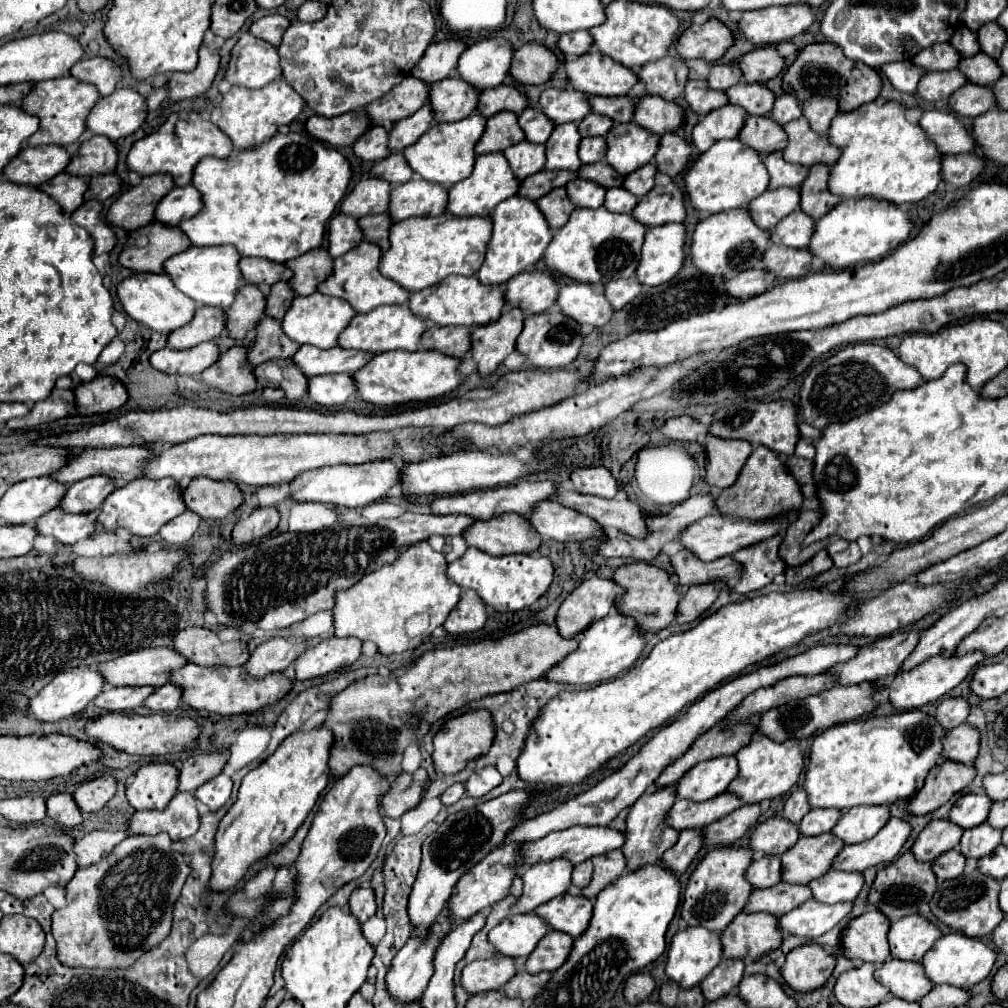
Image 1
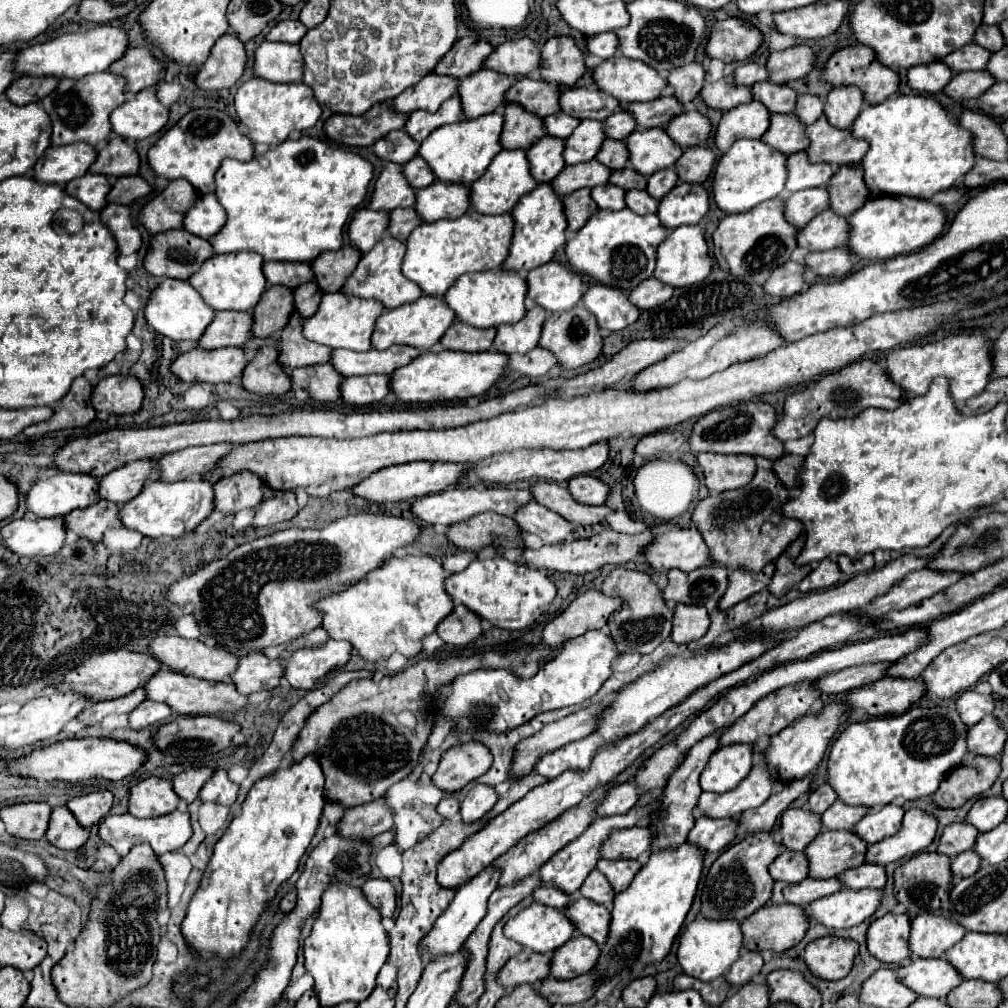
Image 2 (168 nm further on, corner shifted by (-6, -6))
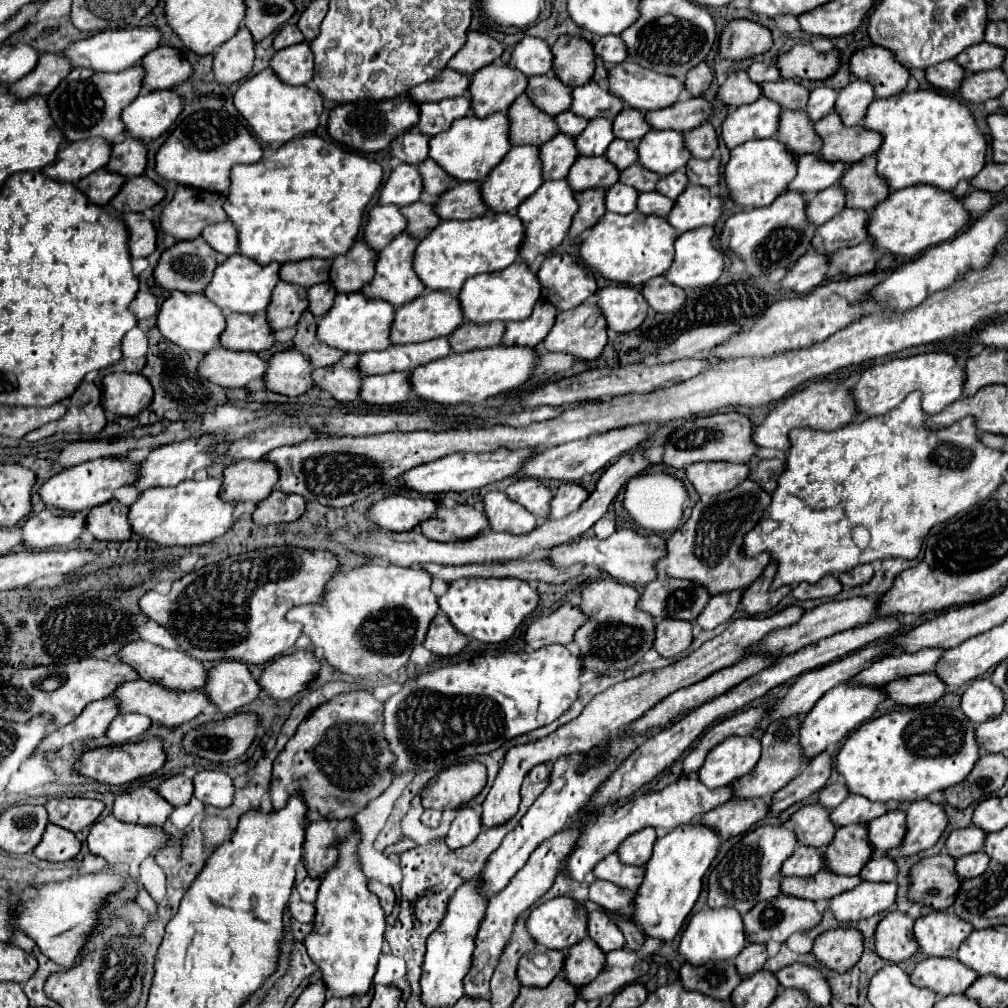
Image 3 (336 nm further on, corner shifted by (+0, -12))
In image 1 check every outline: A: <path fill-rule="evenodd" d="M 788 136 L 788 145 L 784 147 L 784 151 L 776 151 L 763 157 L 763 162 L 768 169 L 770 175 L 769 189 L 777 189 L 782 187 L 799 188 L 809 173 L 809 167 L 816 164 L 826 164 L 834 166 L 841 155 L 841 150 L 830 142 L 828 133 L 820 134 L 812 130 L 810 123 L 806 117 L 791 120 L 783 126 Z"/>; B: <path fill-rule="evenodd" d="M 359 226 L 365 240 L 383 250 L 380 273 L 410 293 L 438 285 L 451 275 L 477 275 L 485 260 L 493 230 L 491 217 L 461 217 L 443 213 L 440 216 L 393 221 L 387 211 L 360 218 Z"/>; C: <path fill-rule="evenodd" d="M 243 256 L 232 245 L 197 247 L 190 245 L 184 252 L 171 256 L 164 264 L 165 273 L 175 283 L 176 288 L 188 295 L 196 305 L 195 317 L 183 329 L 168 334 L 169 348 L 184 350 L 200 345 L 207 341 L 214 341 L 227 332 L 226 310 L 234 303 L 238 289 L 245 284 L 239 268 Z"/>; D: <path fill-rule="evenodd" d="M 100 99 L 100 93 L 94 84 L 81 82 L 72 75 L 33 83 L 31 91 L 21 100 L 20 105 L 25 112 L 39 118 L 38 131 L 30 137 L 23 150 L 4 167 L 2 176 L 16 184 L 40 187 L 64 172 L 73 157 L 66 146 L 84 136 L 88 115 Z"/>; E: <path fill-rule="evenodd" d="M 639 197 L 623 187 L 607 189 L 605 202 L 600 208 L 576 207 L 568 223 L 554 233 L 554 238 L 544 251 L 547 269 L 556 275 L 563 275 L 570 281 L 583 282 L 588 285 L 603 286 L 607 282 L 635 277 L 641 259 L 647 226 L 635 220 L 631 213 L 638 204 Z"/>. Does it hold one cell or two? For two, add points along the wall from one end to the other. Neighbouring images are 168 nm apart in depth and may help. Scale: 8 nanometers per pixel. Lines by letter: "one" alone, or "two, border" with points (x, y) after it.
A: two, border (782, 151), (782, 156), (787, 161), (808, 167)
B: two, border (393, 221), (388, 232), (389, 247), (383, 252)
C: two, border (199, 307), (202, 305), (213, 305), (220, 307), (224, 311)
D: two, border (26, 146), (56, 143), (65, 147)
E: two, border (603, 206), (615, 212), (630, 213)

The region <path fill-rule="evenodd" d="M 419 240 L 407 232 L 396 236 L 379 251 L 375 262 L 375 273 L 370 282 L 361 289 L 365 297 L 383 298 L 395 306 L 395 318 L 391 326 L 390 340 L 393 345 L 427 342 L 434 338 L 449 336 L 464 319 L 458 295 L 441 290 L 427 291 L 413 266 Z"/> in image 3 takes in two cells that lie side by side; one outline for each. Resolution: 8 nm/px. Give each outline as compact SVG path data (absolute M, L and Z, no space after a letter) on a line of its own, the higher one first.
M402 232L396 236L382 251L379 251L373 278L361 289L361 293L364 293L365 297L383 298L389 305L395 307L412 302L422 293L425 293L427 288L421 282L413 266L414 255L418 246L419 240L408 235L407 232Z
M441 290L426 291L412 302L395 307L390 340L393 345L427 342L434 338L449 336L465 321L458 295Z

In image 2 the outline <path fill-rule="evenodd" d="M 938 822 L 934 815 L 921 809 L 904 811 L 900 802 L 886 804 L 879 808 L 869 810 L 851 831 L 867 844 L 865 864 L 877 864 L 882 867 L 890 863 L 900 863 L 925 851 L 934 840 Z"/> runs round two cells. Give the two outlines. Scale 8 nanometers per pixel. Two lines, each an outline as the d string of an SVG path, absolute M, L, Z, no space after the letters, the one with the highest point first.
M900 802L869 810L851 831L867 845L876 844L896 834L902 825L905 811Z
M921 809L905 811L902 825L896 834L876 844L867 845L865 864L882 867L900 863L925 851L934 840L938 822L934 815Z

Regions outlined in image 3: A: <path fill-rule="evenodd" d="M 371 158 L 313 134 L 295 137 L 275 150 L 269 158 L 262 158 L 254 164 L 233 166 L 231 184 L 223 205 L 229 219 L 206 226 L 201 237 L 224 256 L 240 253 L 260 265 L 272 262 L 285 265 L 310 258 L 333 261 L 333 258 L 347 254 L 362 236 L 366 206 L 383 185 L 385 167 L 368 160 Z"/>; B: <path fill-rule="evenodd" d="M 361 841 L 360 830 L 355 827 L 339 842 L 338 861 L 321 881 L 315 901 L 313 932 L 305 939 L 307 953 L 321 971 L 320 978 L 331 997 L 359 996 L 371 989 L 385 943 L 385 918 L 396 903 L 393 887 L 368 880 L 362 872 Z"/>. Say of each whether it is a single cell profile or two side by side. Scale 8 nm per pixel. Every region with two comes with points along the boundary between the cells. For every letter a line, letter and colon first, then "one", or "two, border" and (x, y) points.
A: two, border (230, 219), (237, 230), (239, 252)
B: two, border (369, 880), (368, 888), (378, 898), (379, 904), (386, 916)

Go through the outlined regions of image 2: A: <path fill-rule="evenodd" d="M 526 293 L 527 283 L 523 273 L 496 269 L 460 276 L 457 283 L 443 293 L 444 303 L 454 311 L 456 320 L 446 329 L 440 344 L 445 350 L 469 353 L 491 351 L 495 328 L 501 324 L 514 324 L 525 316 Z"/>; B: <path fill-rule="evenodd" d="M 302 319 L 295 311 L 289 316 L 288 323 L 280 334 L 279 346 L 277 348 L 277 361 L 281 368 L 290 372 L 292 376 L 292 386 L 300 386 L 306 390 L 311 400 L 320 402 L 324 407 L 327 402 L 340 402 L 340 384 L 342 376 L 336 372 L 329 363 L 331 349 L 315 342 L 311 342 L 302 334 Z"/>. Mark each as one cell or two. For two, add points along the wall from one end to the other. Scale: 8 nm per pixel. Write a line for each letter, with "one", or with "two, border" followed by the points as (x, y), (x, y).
A: two, border (456, 320), (474, 327), (494, 328)
B: two, border (328, 363), (300, 366), (290, 372)

